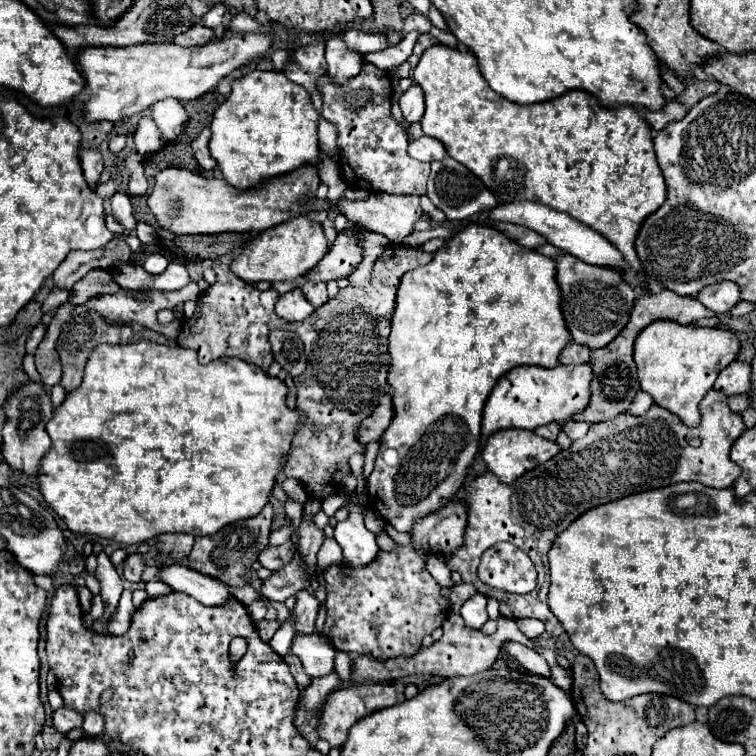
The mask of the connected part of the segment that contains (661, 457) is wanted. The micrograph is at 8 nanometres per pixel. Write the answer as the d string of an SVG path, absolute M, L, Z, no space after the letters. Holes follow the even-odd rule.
M709 390L701 400L701 424L697 428L685 426L679 416L657 404L651 406L643 416L631 416L627 412L615 416L615 420L591 424L585 438L573 440L567 450L561 450L549 462L525 472L515 480L515 484L503 484L491 472L467 478L457 494L457 498L465 502L467 508L465 536L463 544L455 552L443 554L447 568L459 572L463 582L475 584L477 592L483 596L497 598L501 604L501 616L511 620L537 618L545 624L545 630L557 638L563 634L563 626L553 616L547 602L547 552L557 532L565 530L589 508L635 492L691 480L713 488L729 488L741 476L741 468L729 458L729 450L747 428L741 414L733 412L727 400L729 396L723 392ZM501 540L511 542L527 552L539 572L539 584L527 596L489 588L477 578L481 554Z

